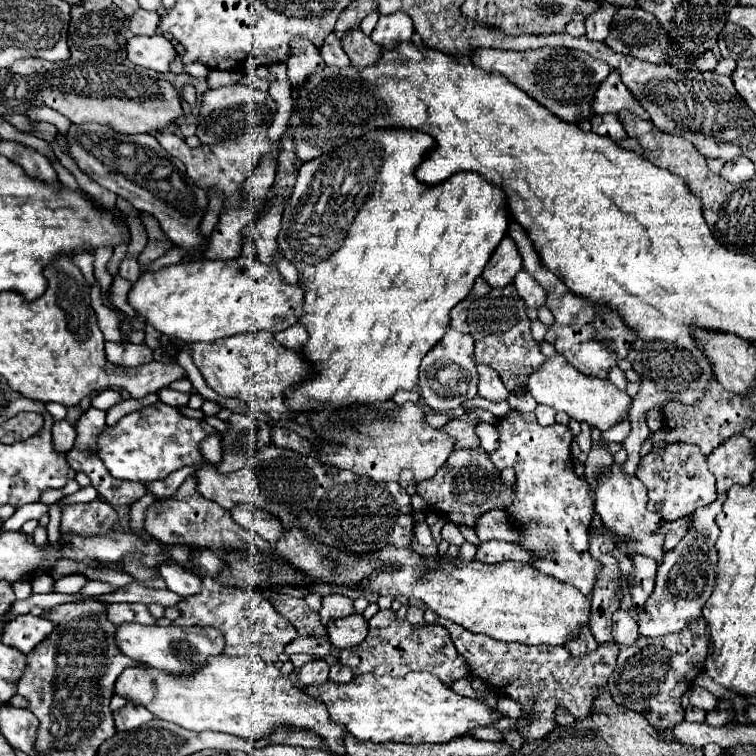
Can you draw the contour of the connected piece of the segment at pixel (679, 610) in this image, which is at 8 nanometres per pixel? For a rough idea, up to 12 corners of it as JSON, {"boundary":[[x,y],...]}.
{"boundary":[[697,509],[635,617],[661,637],[701,617],[715,583],[715,517]]}

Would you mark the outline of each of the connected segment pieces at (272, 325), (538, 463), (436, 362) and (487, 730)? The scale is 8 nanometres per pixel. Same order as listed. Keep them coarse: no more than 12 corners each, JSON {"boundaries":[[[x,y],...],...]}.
{"boundaries":[[[259,259],[145,273],[131,307],[211,343],[297,323],[303,289]],[[505,415],[497,469],[531,565],[589,595],[595,509],[569,429]],[[455,329],[423,357],[419,393],[433,411],[477,395],[473,337]],[[477,727],[473,737],[501,741],[503,733],[495,727]]]}

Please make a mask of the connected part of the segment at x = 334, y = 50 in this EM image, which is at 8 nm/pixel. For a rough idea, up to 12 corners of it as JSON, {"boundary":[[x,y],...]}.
{"boundary":[[331,33],[321,45],[325,65],[347,67],[341,41]]}

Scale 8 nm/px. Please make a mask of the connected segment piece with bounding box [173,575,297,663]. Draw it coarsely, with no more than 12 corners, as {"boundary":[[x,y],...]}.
{"boundary":[[201,581],[173,625],[213,625],[225,655],[277,663],[297,637],[261,591]]}

